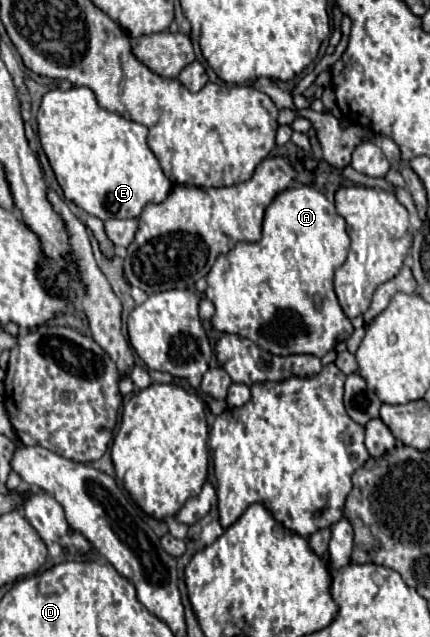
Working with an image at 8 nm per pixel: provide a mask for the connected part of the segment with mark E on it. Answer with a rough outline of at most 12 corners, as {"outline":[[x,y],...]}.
{"outline":[[51,90],[39,138],[65,200],[137,218],[171,192],[147,126]]}

